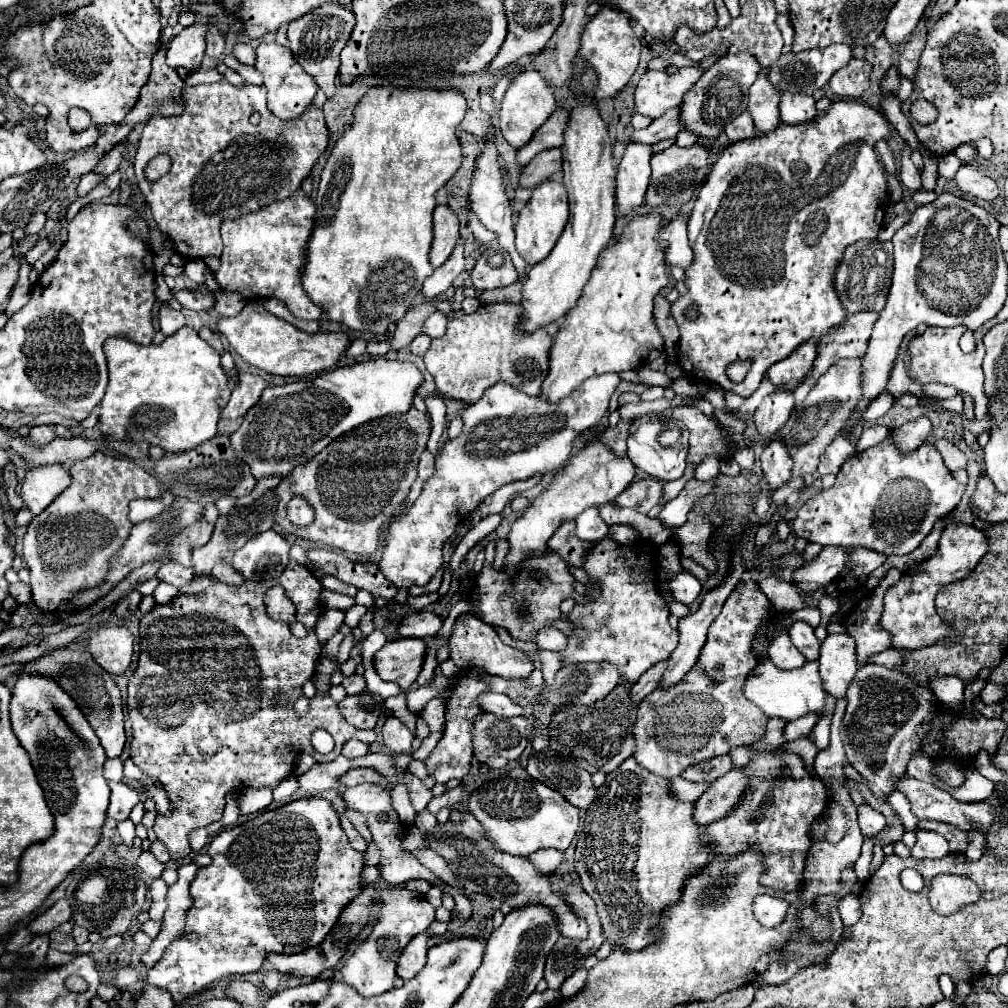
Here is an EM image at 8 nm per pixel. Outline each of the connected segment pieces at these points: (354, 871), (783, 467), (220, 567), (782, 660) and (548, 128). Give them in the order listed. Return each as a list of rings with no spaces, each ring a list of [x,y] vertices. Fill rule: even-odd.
[[[299,798],[299,800],[293,800],[289,804],[283,804],[275,810],[265,810],[263,814],[259,814],[257,818],[253,820],[247,820],[231,830],[223,830],[219,832],[217,836],[213,836],[213,840],[209,842],[209,850],[207,854],[213,858],[213,862],[205,868],[199,868],[197,870],[197,876],[195,880],[191,882],[191,898],[193,898],[193,906],[189,908],[187,912],[187,922],[185,922],[185,930],[179,938],[175,938],[163,952],[163,958],[147,972],[147,984],[153,984],[153,986],[159,986],[159,988],[167,988],[175,1000],[175,1004],[183,1004],[187,1002],[193,994],[199,994],[203,990],[207,990],[209,986],[213,986],[215,982],[223,980],[225,976],[231,976],[231,974],[249,974],[249,972],[257,972],[263,962],[267,960],[267,954],[271,952],[277,952],[277,954],[297,954],[301,950],[307,950],[307,948],[313,948],[317,946],[325,936],[327,932],[333,928],[333,924],[337,922],[339,914],[341,914],[341,908],[345,904],[349,904],[349,900],[353,900],[357,894],[361,894],[361,870],[365,868],[365,860],[363,860],[363,854],[357,852],[345,832],[341,830],[339,826],[339,816],[337,812],[331,808],[331,804],[325,800],[325,798]],[[189,932],[197,932],[199,934],[199,942],[189,942],[185,936]]]
[[[779,436],[767,444],[767,448],[761,454],[761,470],[767,478],[767,484],[771,488],[779,488],[789,480],[793,460],[789,458],[789,450],[785,446],[785,440]]]
[[[217,564],[217,566],[213,568],[211,576],[219,578],[221,582],[225,582],[225,584],[231,584],[231,586],[233,586],[233,584],[235,584],[235,586],[243,584],[243,578],[241,578],[241,574],[233,572],[233,566],[231,566],[231,564]]]
[[[785,630],[777,632],[775,640],[769,644],[767,654],[773,660],[773,664],[777,664],[777,668],[797,668],[805,664],[805,656],[801,656],[801,652],[793,646]]]
[[[565,106],[563,110],[553,112],[549,116],[549,120],[541,128],[537,128],[537,132],[533,134],[533,138],[529,140],[529,144],[525,144],[523,148],[517,150],[517,162],[521,166],[529,164],[535,154],[539,154],[543,150],[559,148],[563,144],[563,128],[567,124],[569,110],[571,110],[571,106]]]

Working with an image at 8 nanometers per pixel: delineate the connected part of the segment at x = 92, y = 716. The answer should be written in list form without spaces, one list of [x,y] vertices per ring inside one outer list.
[[[67,646],[67,648],[57,648],[51,650],[49,654],[31,660],[23,664],[21,674],[39,674],[49,680],[53,680],[59,688],[63,688],[81,708],[85,718],[89,720],[91,728],[101,740],[101,746],[105,748],[105,754],[109,758],[121,756],[123,744],[125,744],[125,730],[123,730],[123,708],[121,708],[121,694],[115,686],[115,676],[105,672],[87,650]]]

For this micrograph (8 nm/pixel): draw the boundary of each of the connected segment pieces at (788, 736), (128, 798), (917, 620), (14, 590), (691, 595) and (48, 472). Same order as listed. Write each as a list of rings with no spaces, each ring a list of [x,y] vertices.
[[[811,713],[788,723],[784,729],[784,738],[787,741],[792,741],[808,737],[818,720],[819,716]]]
[[[111,782],[111,802],[107,808],[107,816],[115,820],[125,820],[137,802],[139,792],[135,788],[129,788],[123,782]]]
[[[949,524],[941,534],[937,552],[931,558],[919,562],[919,566],[913,566],[903,572],[901,580],[885,592],[883,614],[879,620],[879,626],[891,634],[893,648],[919,650],[925,646],[933,646],[945,638],[951,638],[951,640],[957,638],[955,628],[951,624],[947,624],[935,612],[933,598],[941,586],[963,580],[963,576],[969,574],[975,568],[975,564],[987,554],[987,548],[989,548],[987,536],[981,530],[977,530],[975,526]]]
[[[23,582],[13,584],[13,586],[9,588],[9,592],[11,592],[11,596],[17,600],[17,604],[21,604],[21,606],[27,606],[27,604],[31,602],[31,588],[29,588],[27,584],[23,584]]]
[[[685,570],[669,576],[667,584],[671,588],[673,598],[681,604],[691,604],[701,592],[701,582],[691,572],[685,572]]]
[[[63,464],[35,466],[27,472],[23,480],[21,498],[25,500],[27,508],[31,508],[33,514],[39,514],[69,486],[71,474]]]

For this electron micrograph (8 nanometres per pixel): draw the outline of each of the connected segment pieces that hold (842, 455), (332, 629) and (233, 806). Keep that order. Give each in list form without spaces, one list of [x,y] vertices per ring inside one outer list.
[[[845,428],[839,432],[837,440],[833,440],[833,446],[827,448],[827,454],[821,458],[821,464],[819,464],[819,474],[825,476],[825,474],[837,474],[841,464],[853,456],[855,452],[855,446],[843,436],[845,434]]]
[[[331,608],[323,610],[323,614],[319,616],[317,626],[313,630],[315,636],[317,636],[317,640],[319,642],[325,642],[333,634],[337,634],[339,632],[339,626],[343,624],[343,618],[345,618],[345,614],[341,610],[331,610]]]
[[[229,793],[226,796],[226,806],[222,820],[220,822],[213,822],[211,826],[207,826],[209,834],[217,834],[219,828],[234,825],[237,822],[239,815],[239,795],[237,793]]]

